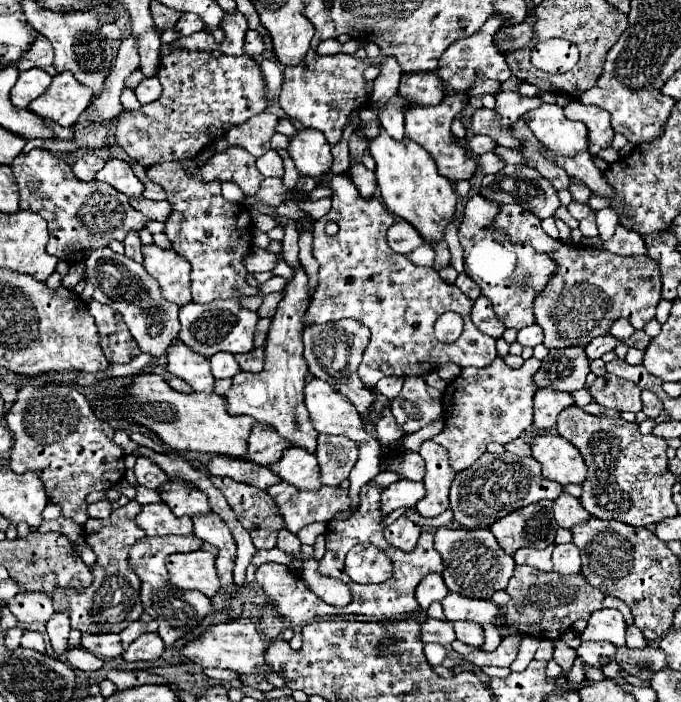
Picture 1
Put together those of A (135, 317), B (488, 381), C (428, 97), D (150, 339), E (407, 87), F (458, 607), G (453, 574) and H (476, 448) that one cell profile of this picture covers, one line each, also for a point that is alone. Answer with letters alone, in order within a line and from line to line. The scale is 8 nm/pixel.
A D
B H
C E
F
G

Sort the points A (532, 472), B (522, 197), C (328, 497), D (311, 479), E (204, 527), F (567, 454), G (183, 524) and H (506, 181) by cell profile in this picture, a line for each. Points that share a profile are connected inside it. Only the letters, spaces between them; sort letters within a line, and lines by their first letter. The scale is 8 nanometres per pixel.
A
B H
C
D
E
F
G

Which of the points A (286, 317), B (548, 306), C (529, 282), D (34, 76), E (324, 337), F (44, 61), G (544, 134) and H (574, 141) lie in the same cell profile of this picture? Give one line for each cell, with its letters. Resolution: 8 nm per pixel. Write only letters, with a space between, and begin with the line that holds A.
A
B
C
D
E
F
G H

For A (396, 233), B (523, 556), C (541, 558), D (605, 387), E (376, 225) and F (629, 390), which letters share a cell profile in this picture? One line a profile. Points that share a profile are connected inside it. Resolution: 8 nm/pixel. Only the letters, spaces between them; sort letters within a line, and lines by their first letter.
A
B C
D F
E

